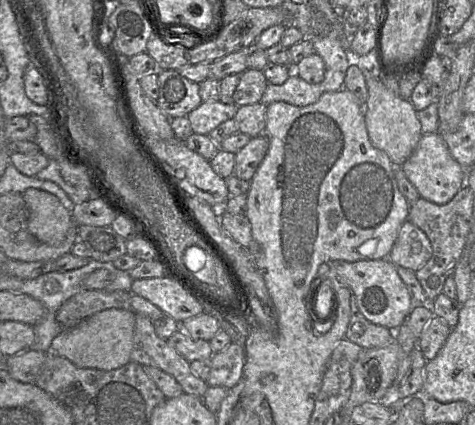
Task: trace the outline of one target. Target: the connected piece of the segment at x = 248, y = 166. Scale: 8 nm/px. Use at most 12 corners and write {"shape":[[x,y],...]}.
{"shape":[[265,134],[235,154],[234,175],[250,182],[269,148]]}

